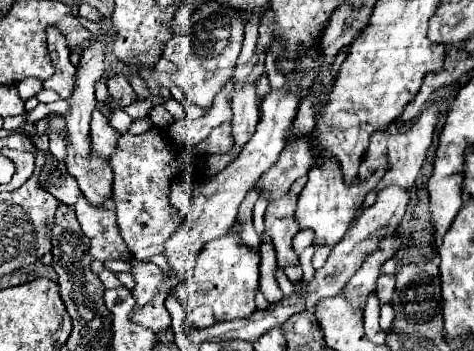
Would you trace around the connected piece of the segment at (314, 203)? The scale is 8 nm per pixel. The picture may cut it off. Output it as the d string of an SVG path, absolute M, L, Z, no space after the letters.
M334 159L312 167L308 171L308 183L302 189L298 207L296 207L296 219L300 223L300 229L314 229L314 233L316 233L314 243L318 243L318 245L324 245L324 243L336 245L348 231L358 207L362 207L364 195L370 189L374 189L384 175L386 175L386 169L378 169L374 173L370 173L366 179L356 177L352 181L352 185L346 185L346 181L342 177L342 169Z

